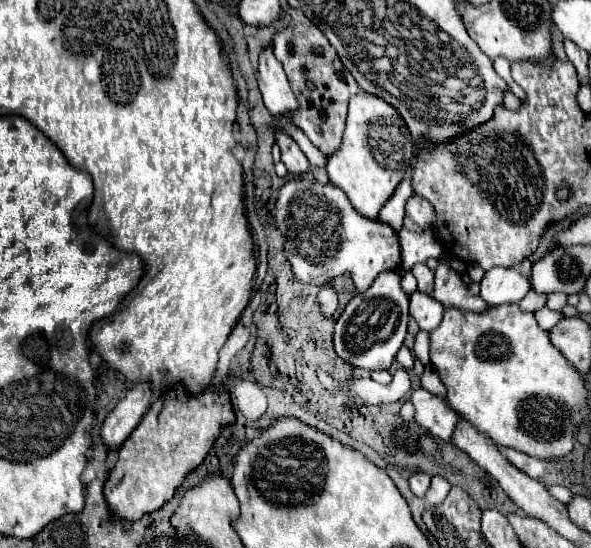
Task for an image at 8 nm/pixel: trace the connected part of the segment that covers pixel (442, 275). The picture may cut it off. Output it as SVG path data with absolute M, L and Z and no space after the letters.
M440 258L440 266L434 272L436 282L434 282L434 298L444 304L446 308L460 308L460 310L470 310L470 312L486 312L490 310L490 304L482 300L480 296L472 296L462 282L462 278L448 266L446 258Z

